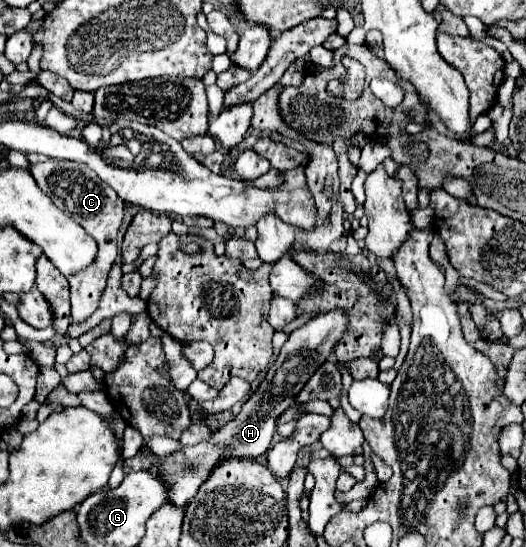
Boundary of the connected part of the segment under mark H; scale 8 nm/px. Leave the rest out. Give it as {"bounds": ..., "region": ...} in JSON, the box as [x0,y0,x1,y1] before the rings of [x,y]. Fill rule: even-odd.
{"bounds":[153,309,347,507],"region":[[[339,309],[309,319],[303,327],[295,329],[289,335],[275,363],[267,369],[265,379],[261,381],[257,391],[253,391],[251,397],[243,403],[237,417],[213,429],[213,435],[205,439],[205,443],[197,443],[195,447],[181,447],[177,453],[165,455],[161,457],[161,461],[157,459],[157,463],[153,463],[153,469],[157,469],[159,479],[167,479],[169,483],[169,503],[175,507],[187,507],[187,503],[201,487],[201,481],[209,477],[209,471],[217,467],[221,459],[257,459],[265,455],[271,447],[277,419],[295,403],[295,397],[311,379],[311,375],[321,367],[321,363],[325,363],[333,355],[333,347],[345,333],[345,329],[347,315]]]}

